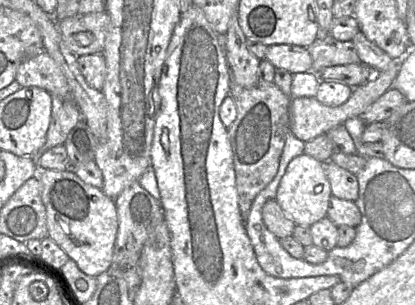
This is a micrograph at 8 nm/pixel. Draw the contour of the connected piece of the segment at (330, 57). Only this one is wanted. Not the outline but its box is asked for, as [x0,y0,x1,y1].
[310,36,360,73]

